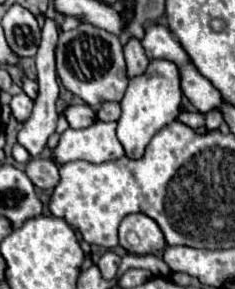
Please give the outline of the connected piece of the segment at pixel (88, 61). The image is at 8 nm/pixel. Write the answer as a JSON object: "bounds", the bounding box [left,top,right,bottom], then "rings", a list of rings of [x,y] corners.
{"bounds":[57,23,129,105],"rings":[[[81,23],[77,29],[63,31],[57,41],[57,75],[63,81],[65,89],[81,97],[87,105],[99,105],[105,101],[121,101],[129,85],[125,71],[123,45],[117,35],[101,31],[91,23]]]}

